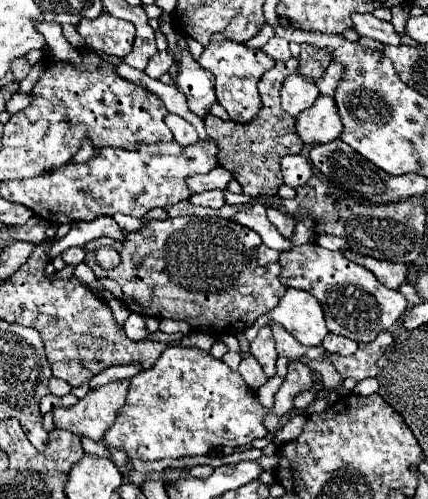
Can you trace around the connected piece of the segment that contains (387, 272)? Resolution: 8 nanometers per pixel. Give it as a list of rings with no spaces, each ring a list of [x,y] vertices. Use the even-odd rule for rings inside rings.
[[[342,251],[342,255],[348,255],[348,259],[354,259],[354,263],[368,267],[378,277],[378,281],[390,289],[398,289],[400,283],[406,281],[406,265],[378,261],[374,257],[366,257],[354,251]]]

